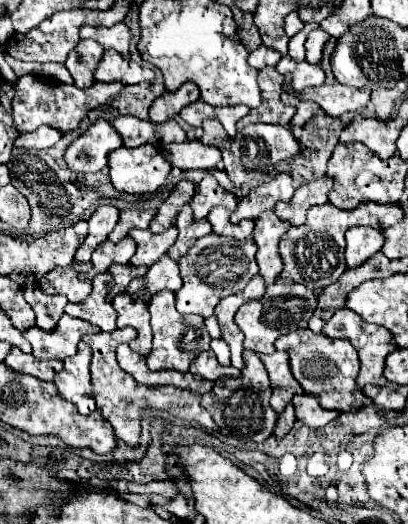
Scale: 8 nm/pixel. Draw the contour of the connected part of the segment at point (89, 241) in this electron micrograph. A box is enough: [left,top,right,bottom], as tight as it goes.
[75,206,119,262]

